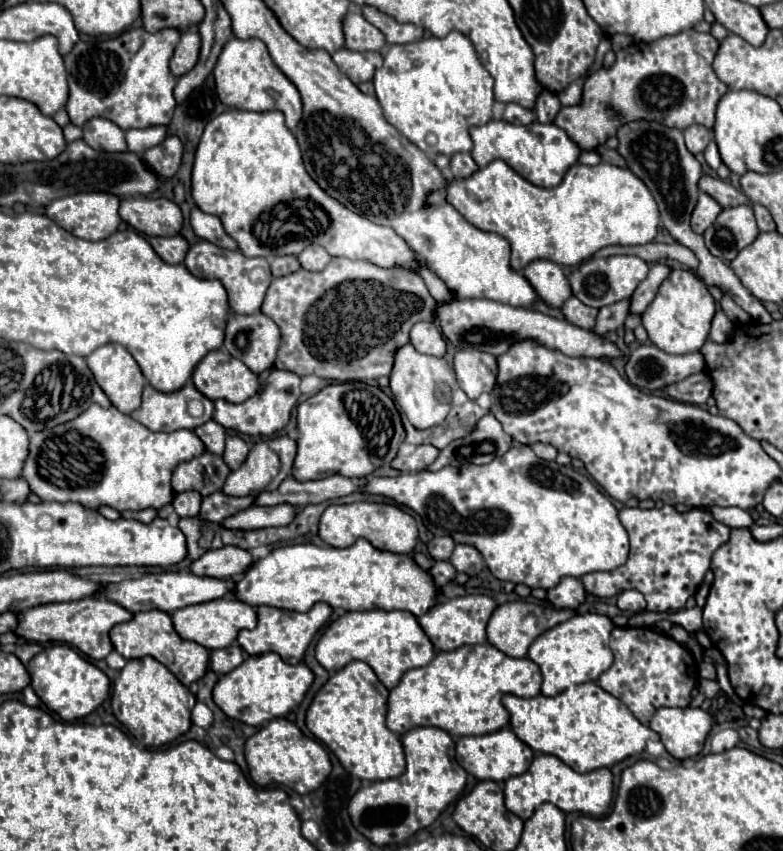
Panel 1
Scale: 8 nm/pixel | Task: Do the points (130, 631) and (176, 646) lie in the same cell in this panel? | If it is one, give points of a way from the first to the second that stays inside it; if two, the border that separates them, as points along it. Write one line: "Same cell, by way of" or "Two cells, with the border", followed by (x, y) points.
Same cell, by way of (152, 648), (167, 640)

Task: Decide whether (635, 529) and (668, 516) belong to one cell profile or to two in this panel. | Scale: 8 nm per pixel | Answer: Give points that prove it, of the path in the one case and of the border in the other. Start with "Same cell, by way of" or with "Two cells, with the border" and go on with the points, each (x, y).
Same cell, by way of (654, 525)

